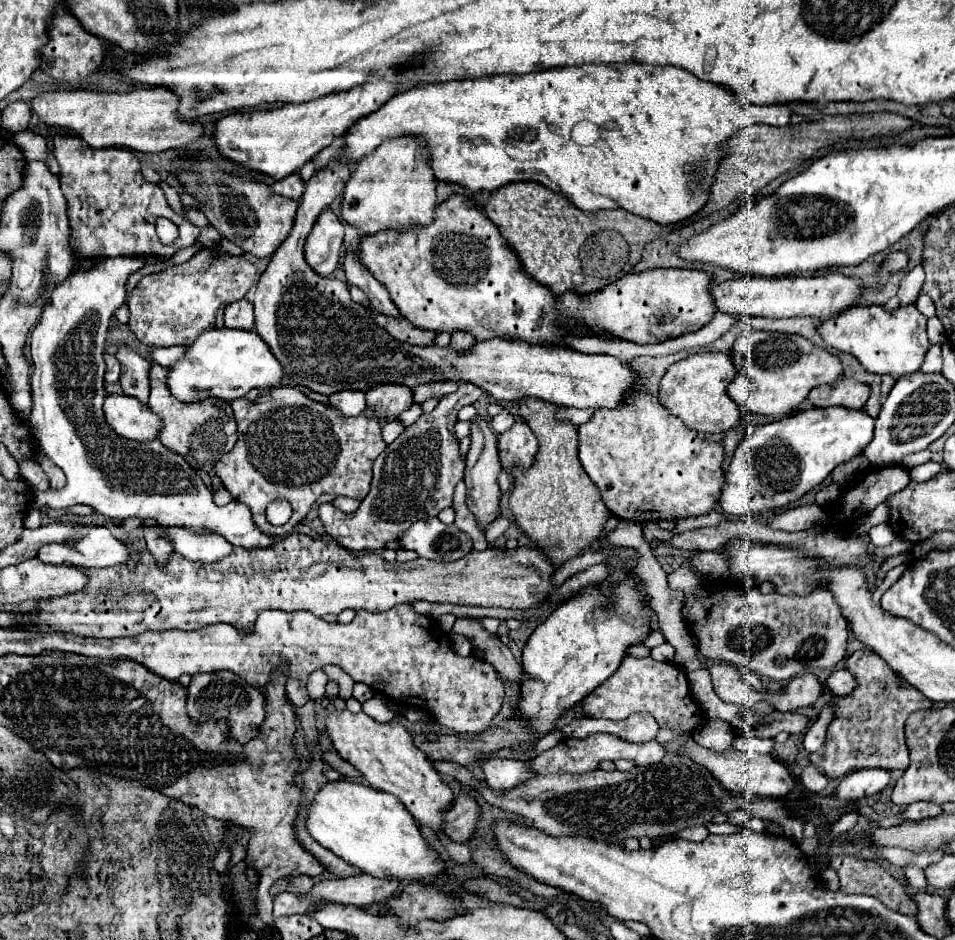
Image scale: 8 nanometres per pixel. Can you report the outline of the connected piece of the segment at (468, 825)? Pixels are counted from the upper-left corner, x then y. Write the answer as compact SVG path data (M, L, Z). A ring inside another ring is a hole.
M461 792L445 818L447 836L451 836L453 842L465 844L469 836L475 832L479 816L481 816L481 806L477 798L471 792Z

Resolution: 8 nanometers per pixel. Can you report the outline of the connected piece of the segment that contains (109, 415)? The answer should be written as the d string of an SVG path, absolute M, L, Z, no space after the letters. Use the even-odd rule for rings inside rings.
M109 394L103 404L107 424L123 438L149 442L157 438L161 428L161 420L149 410L147 404L125 396L125 394Z

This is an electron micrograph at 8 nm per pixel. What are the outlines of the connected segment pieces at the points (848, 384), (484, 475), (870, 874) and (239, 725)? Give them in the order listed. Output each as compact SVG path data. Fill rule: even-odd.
M839 378L833 384L821 384L809 392L809 402L813 406L847 406L861 410L865 402L869 400L871 388L863 382L857 382L853 378Z
M475 414L471 420L471 450L467 454L467 468L465 468L465 484L467 484L467 506L475 514L479 528L483 530L489 522L493 522L499 514L499 498L501 490L497 478L501 474L501 460L497 448L497 436L491 432L487 420L481 414Z
M845 856L845 876L843 876L845 894L867 894L881 900L889 910L901 914L915 914L915 902L905 892L905 888L887 874L873 860L863 860L857 856Z
M221 670L221 672L203 672L203 674L197 674L197 676L191 678L187 712L197 722L227 718L233 738L237 742L241 740L241 744L245 744L247 740L251 740L257 734L257 728L265 718L261 690L245 684L245 680L241 680L233 672L225 672L225 670Z

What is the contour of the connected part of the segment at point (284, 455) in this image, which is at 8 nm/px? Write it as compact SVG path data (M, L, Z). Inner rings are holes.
M277 388L271 392L261 394L255 402L249 402L245 398L231 402L237 428L239 428L239 440L231 452L227 452L217 464L217 476L221 478L223 486L231 492L231 496L249 506L253 522L261 532L273 536L273 538L285 538L291 534L293 526L299 524L311 506L319 500L323 494L335 494L335 496L347 496L355 500L363 500L371 486L371 468L375 458L387 448L387 444L381 438L381 424L375 416L355 416L347 418L337 408L321 402L309 400L305 394L301 394L297 388ZM275 500L287 500L293 506L293 516L283 526L273 526L265 518L265 510Z

